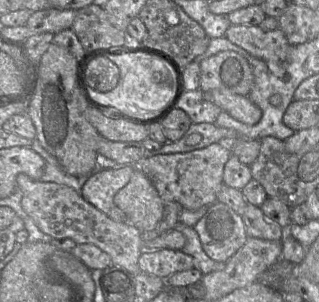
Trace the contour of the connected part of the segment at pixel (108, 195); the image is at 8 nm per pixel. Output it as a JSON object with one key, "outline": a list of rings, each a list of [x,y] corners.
{"outline":[[[122,165],[95,170],[87,176],[81,196],[99,211],[116,222],[129,223],[124,212],[114,204],[115,194],[130,180],[134,168]]]}

